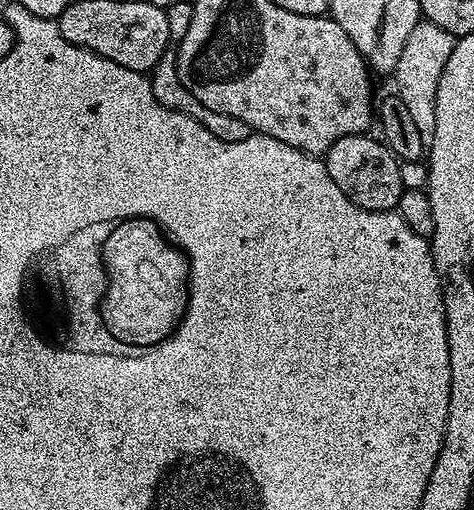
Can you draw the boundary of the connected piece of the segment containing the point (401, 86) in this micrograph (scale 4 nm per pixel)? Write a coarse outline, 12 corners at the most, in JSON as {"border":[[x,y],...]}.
{"border":[[419,21],[392,72],[396,94],[429,145],[436,88],[455,36]]}

